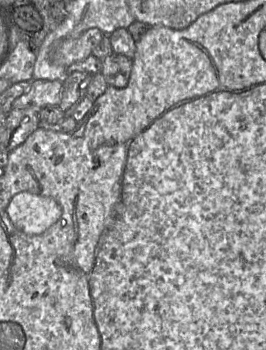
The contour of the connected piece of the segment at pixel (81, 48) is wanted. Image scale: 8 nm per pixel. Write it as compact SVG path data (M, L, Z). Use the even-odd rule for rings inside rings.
M91 28L77 38L57 40L49 50L48 59L54 65L69 68L71 64L91 55L103 36L100 29Z

